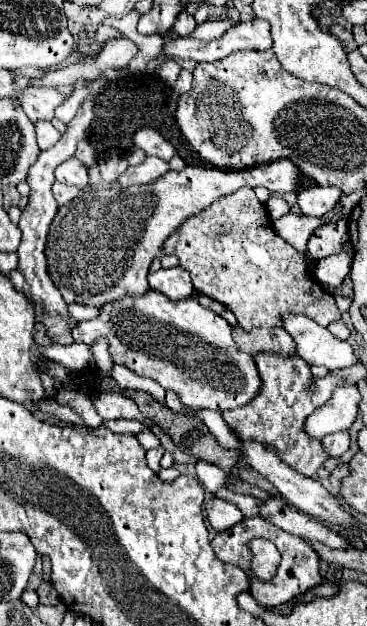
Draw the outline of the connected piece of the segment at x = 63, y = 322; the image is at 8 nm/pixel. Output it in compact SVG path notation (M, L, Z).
M96 80L96 82L90 84L90 88L92 88L90 98L82 104L82 108L78 110L78 114L70 120L70 124L66 126L66 132L62 134L62 138L58 140L58 144L52 146L50 150L40 152L38 160L30 166L30 172L28 172L28 178L26 178L26 182L30 184L30 196L28 196L28 204L24 206L20 222L18 222L18 228L22 230L22 242L20 242L20 248L18 248L18 270L22 272L22 276L26 278L26 282L30 286L30 298L32 298L32 302L42 308L42 314L44 314L42 324L46 328L48 338L54 344L72 344L72 334L70 334L72 328L70 328L70 314L66 310L66 302L64 302L60 290L56 290L56 286L52 284L52 280L48 278L48 272L46 272L44 244L46 244L48 226L54 220L56 210L58 210L58 204L56 204L56 200L52 196L52 184L54 184L54 170L56 170L56 166L60 166L64 160L72 158L74 152L76 152L76 144L82 138L86 138L90 122L94 118L94 110L92 110L94 108L94 98L104 90L104 82Z

